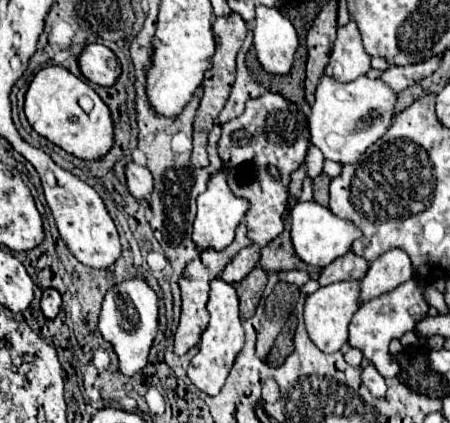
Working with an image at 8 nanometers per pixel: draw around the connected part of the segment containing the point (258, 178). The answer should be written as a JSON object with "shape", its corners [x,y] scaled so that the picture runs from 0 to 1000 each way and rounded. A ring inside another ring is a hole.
{"shape":[[[589,220],[549,243],[544,267],[522,286],[496,296],[487,329],[487,366],[509,400],[509,437],[527,466],[553,475],[549,499],[549,565],[553,579],[536,589],[491,645],[504,669],[531,669],[576,622],[580,589],[629,546],[629,499],[638,489],[638,447],[647,409],[673,385],[687,338],[682,281],[660,248],[616,220]]]}

